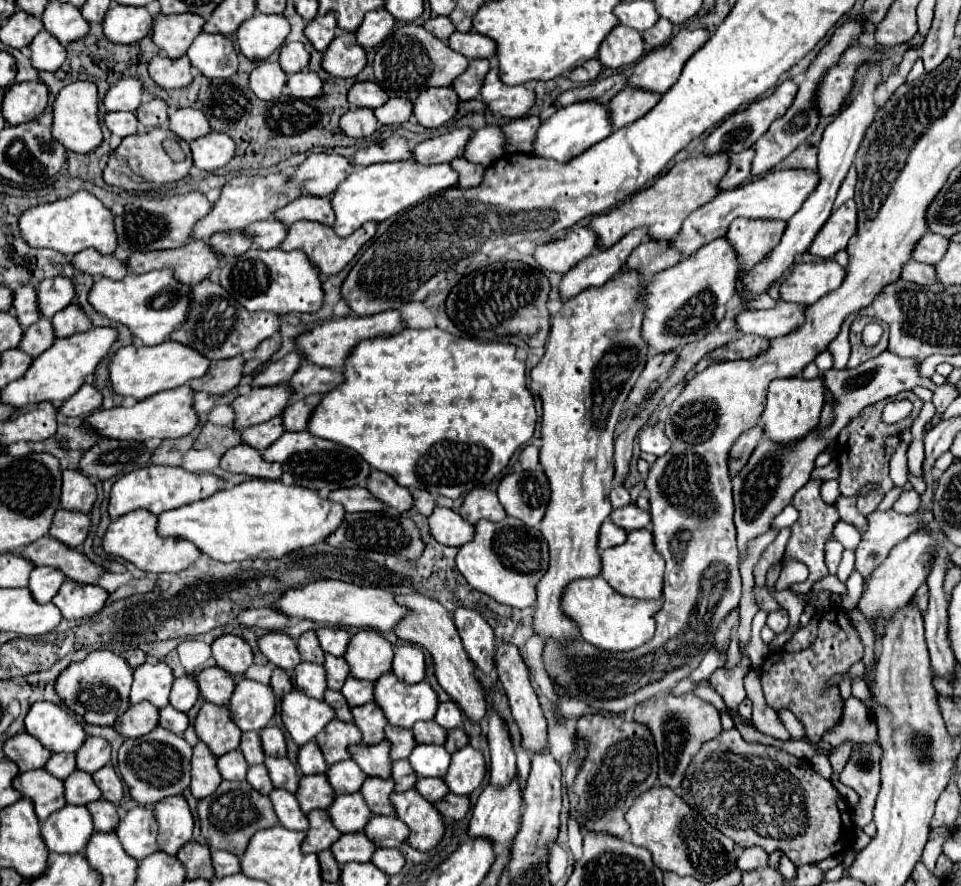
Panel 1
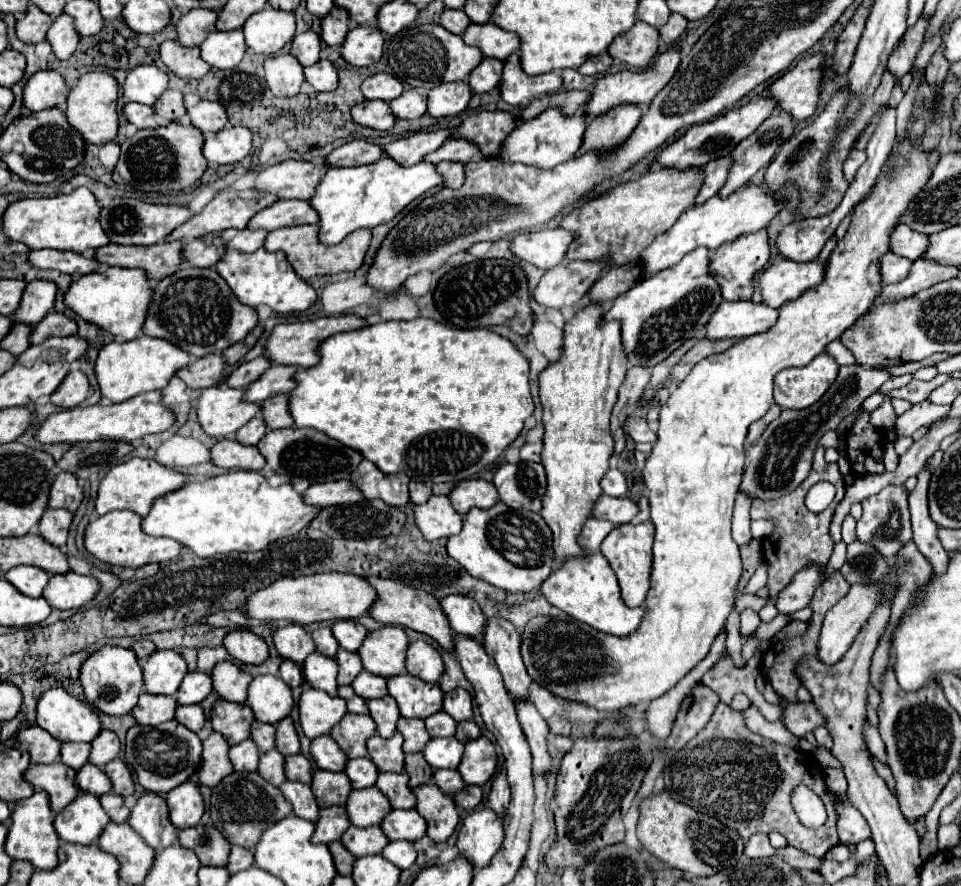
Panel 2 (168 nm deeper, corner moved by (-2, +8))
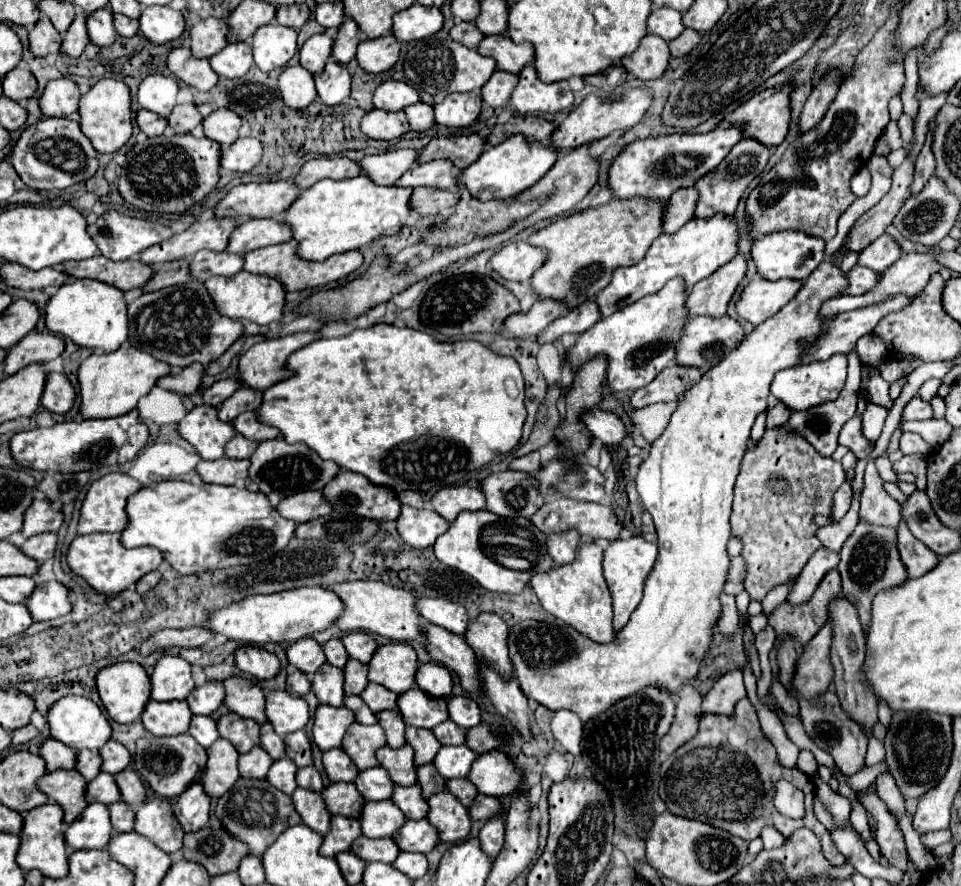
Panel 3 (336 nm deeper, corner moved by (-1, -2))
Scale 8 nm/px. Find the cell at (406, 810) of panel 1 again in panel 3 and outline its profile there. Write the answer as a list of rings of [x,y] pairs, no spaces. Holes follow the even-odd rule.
[[[439,792],[433,794],[429,800],[429,824],[437,830],[441,842],[459,842],[465,840],[471,830],[471,818],[467,814],[467,808],[451,796],[451,792]]]

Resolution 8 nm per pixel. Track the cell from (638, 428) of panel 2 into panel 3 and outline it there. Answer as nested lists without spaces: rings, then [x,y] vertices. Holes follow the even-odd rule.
[[[595,408],[595,410],[583,414],[583,422],[585,422],[587,430],[593,434],[593,438],[599,438],[613,448],[621,446],[625,442],[625,438],[629,436],[625,424],[613,412]]]

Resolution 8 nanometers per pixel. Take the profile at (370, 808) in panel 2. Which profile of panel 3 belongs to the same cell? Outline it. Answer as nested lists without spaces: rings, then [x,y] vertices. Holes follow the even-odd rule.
[[[391,800],[383,802],[365,802],[363,812],[359,816],[361,832],[367,838],[389,838],[393,836],[405,822],[405,816]]]

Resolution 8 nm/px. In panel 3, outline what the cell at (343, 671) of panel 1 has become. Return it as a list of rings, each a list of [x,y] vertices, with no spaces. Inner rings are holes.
[[[347,660],[345,668],[345,694],[359,694],[367,686],[367,664],[361,664],[359,660]]]

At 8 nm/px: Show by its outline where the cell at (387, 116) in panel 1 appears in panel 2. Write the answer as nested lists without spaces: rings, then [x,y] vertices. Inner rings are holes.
[[[408,90],[400,98],[392,100],[390,108],[396,114],[396,118],[414,120],[426,112],[426,96],[420,94],[418,90]]]

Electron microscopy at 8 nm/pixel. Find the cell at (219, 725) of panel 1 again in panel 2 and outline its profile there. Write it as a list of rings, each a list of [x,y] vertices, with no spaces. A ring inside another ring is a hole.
[[[216,700],[210,722],[212,722],[212,728],[220,732],[230,746],[234,746],[250,738],[250,724],[254,722],[254,714],[248,704]]]

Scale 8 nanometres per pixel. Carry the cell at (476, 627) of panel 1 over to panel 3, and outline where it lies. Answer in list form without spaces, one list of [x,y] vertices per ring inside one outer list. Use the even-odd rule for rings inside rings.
[[[417,600],[417,608],[419,614],[431,624],[437,624],[459,636],[467,632],[469,616],[461,604],[453,604],[447,600]]]

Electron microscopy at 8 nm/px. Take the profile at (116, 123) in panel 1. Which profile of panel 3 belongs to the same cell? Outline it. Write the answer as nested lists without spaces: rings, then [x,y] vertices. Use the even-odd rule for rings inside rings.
[[[139,110],[135,120],[137,120],[139,130],[145,132],[147,136],[159,136],[159,134],[163,134],[163,130],[165,130],[165,126],[167,126],[167,120],[165,120],[163,116],[153,114],[153,112],[149,112],[149,110]]]

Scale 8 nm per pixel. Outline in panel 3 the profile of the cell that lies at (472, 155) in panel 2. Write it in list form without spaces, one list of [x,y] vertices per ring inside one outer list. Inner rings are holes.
[[[433,160],[425,164],[415,164],[409,168],[397,186],[435,186],[435,188],[453,188],[459,180],[459,168],[455,168],[449,160]]]

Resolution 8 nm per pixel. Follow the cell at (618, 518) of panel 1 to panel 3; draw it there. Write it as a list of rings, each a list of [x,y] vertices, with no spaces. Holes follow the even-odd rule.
[[[557,496],[549,502],[543,504],[543,508],[539,508],[539,512],[535,512],[535,516],[531,516],[533,524],[549,534],[549,532],[565,532],[565,530],[571,530],[575,528],[579,534],[583,534],[585,538],[607,538],[607,540],[617,540],[623,524],[621,520],[617,518],[617,514],[613,512],[611,506],[605,506],[605,504],[593,504],[593,502],[573,502],[571,498],[565,498],[565,496]]]

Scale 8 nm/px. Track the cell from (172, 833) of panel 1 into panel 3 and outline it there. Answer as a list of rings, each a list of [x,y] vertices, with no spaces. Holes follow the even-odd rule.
[[[195,782],[177,798],[173,810],[177,822],[187,834],[197,832],[209,820],[209,796],[203,792],[203,786]]]

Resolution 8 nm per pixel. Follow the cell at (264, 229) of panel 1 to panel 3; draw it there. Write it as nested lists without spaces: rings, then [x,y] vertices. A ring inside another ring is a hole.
[[[201,250],[191,260],[191,274],[197,280],[207,280],[211,276],[233,276],[243,268],[245,254],[231,252],[211,252]]]

